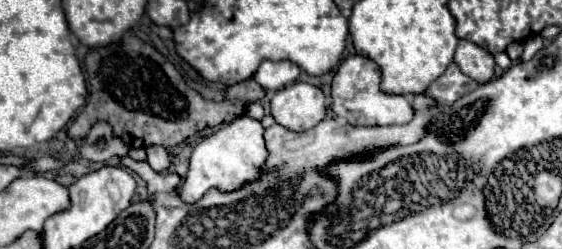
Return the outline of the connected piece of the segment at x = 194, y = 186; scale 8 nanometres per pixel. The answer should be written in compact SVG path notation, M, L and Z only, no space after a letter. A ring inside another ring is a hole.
M239 116L229 126L213 132L211 136L205 136L193 148L193 154L189 160L189 172L181 184L179 198L183 202L193 204L209 188L221 188L225 192L231 192L233 188L241 188L241 184L257 178L257 172L265 162L265 156L267 156L267 148L263 142L261 122L249 116Z

